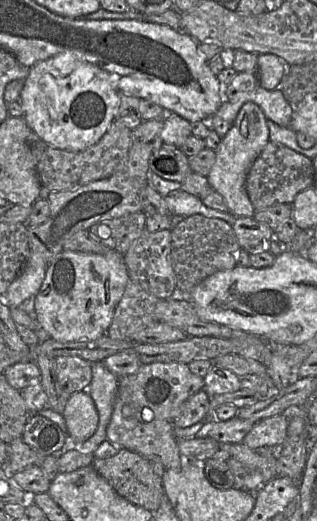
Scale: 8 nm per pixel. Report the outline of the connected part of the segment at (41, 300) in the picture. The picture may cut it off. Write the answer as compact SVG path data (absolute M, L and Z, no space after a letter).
M63 250L48 264L40 290L34 296L36 320L56 341L95 340L106 334L128 281L123 256L114 250L105 254Z

